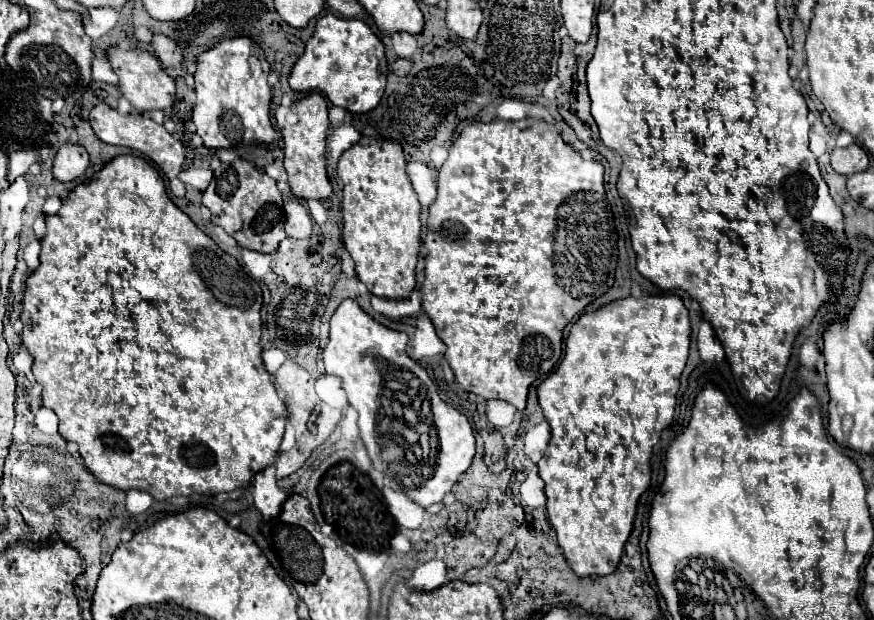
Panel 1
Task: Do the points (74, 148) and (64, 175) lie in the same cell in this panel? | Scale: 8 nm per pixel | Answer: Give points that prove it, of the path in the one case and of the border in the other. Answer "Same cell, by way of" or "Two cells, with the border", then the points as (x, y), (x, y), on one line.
Same cell, by way of (70, 165)

